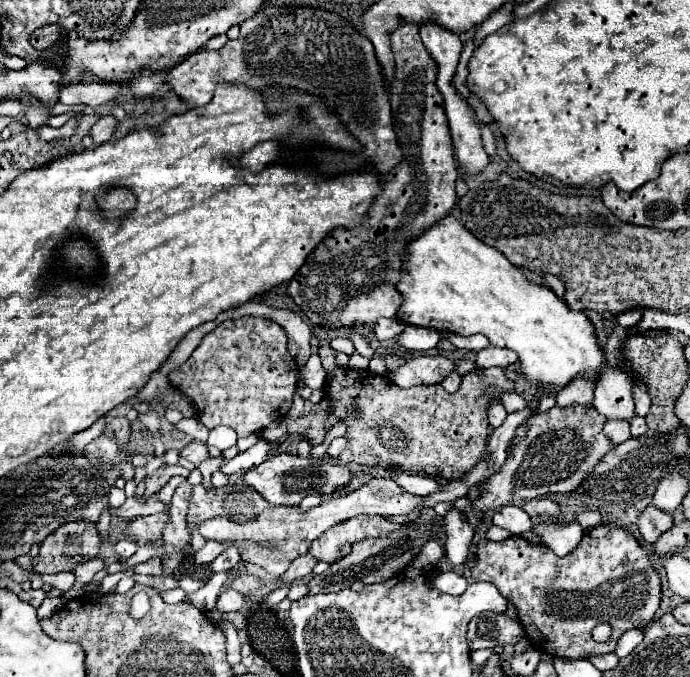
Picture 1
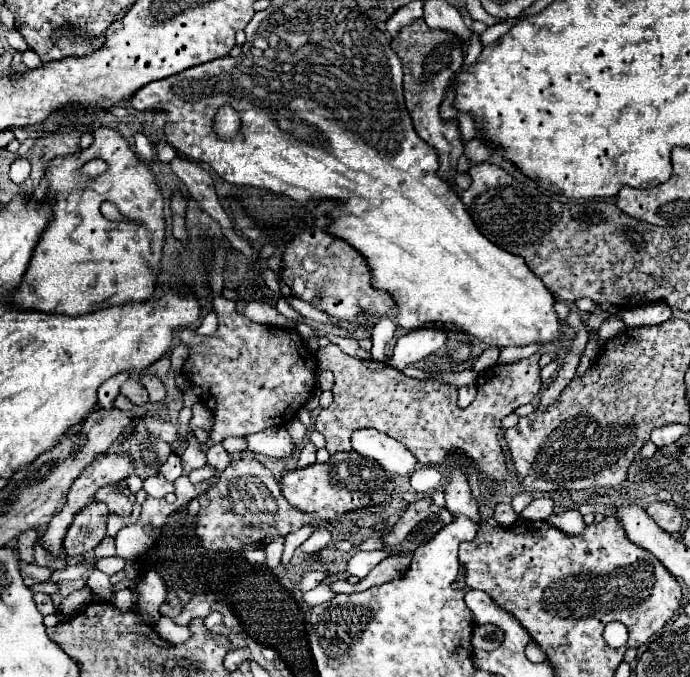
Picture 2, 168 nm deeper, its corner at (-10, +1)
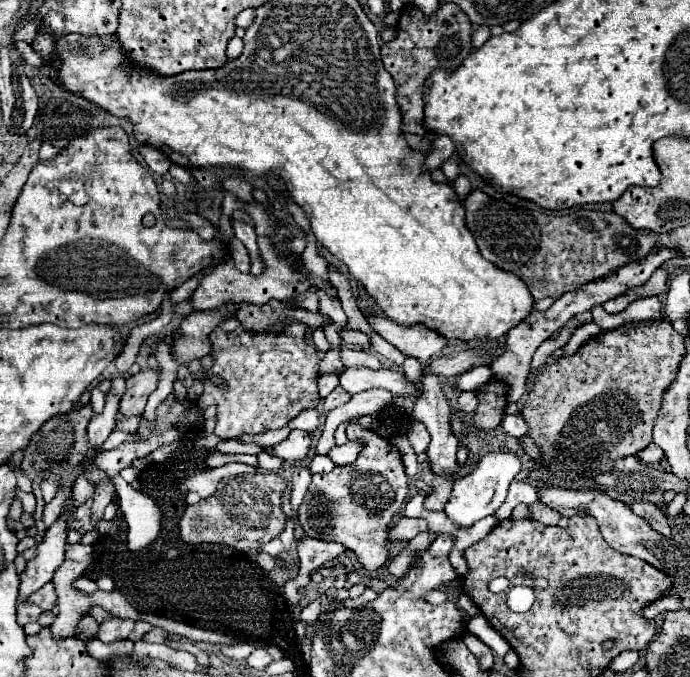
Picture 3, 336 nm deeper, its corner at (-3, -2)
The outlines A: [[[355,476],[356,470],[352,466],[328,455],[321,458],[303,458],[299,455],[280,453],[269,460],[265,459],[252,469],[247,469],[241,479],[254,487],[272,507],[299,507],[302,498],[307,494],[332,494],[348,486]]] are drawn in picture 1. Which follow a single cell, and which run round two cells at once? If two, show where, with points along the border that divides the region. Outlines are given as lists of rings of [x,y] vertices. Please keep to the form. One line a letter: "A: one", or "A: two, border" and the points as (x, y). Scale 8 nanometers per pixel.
A: one

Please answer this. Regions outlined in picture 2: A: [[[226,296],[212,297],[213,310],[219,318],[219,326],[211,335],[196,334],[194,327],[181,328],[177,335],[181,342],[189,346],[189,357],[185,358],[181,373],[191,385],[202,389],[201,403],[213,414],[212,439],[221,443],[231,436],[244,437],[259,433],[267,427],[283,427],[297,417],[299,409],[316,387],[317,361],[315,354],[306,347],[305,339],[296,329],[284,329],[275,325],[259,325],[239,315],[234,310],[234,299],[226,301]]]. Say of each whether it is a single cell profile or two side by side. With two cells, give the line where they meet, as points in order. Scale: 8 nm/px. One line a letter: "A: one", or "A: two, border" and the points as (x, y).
A: one

